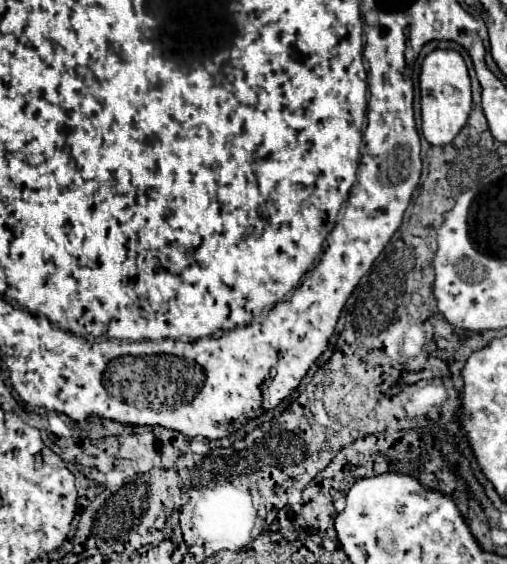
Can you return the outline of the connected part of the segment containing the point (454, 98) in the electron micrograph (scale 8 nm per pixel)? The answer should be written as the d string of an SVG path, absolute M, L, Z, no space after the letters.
M433 50L425 56L419 72L421 92L421 132L433 146L449 144L465 126L471 112L471 82L467 66L457 50Z

